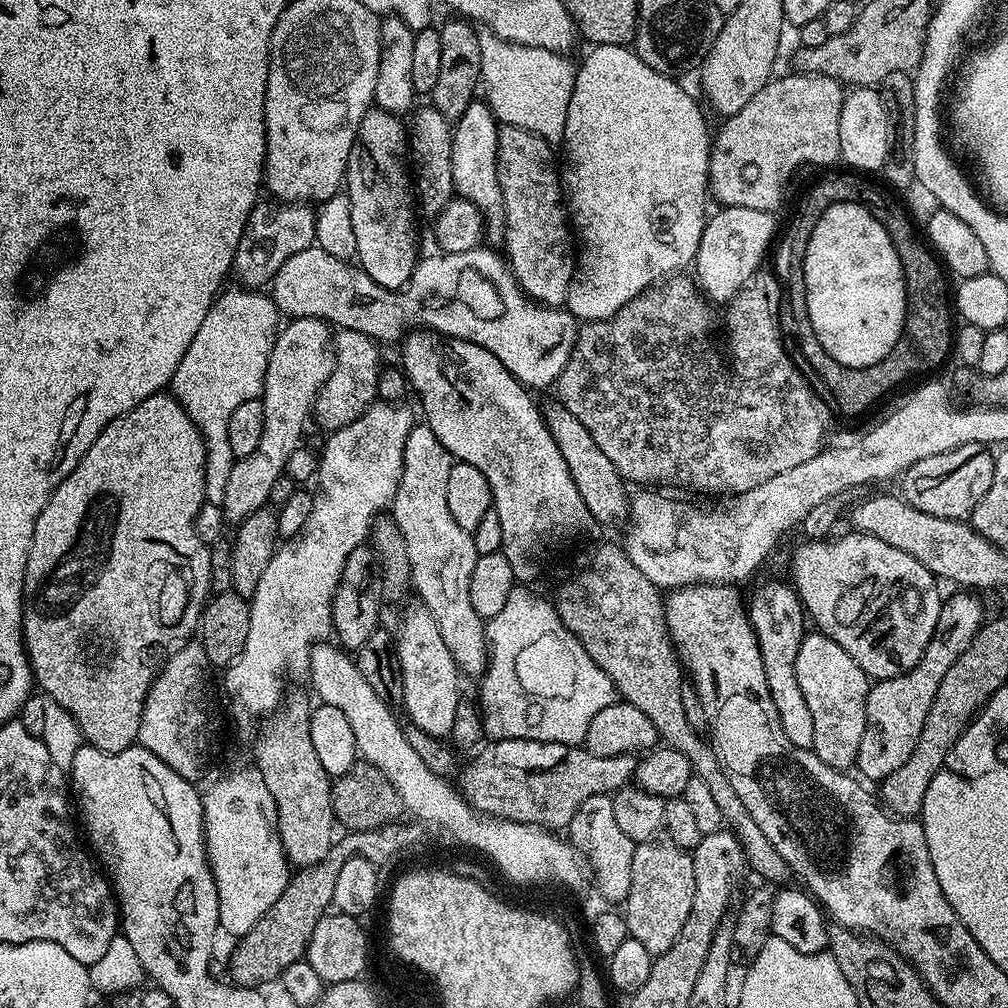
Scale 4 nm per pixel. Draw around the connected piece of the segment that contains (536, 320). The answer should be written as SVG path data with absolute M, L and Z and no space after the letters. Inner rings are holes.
M477 246L465 252L421 255L403 290L378 286L376 292L372 292L372 304L376 304L372 312L376 312L380 342L399 341L413 326L423 326L441 336L474 342L490 350L529 390L551 389L566 362L570 362L578 321L567 310L533 303L516 283L507 259L500 257L499 260L487 250Z

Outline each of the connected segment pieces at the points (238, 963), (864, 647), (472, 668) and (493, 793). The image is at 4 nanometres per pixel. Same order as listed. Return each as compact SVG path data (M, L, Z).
M332 845L321 863L303 865L295 871L274 906L235 943L237 946L230 958L229 977L235 987L253 990L265 987L266 982L275 977L277 979L285 969L293 967L303 959L314 926L332 905L339 871L348 860L344 848Z
M848 530L837 540L805 539L801 543L792 556L790 580L811 623L813 620L819 631L838 642L838 646L842 646L842 650L846 650L846 654L850 654L850 658L854 658L854 662L858 662L873 681L889 680L918 666L928 643L932 641L940 617L942 595L937 577L910 554L902 554L902 550L886 546L882 538L874 538L865 532Z
M427 423L413 426L406 438L402 478L390 505L390 515L398 530L402 530L402 538L406 538L406 555L410 558L412 571L411 587L420 595L417 596L419 601L434 614L434 622L438 622L442 639L457 668L465 677L480 678L489 658L486 621L470 602L470 574L474 574L477 558L472 534L454 522L454 514L450 514L450 506L446 503L446 485L453 463L454 457L442 442L438 442Z
M498 740L487 745L459 773L458 791L477 812L549 830L567 829L586 798L607 796L625 787L636 773L637 757L602 758L575 744L537 740Z

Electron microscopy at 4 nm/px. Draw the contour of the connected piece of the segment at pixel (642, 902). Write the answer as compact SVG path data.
M667 838L646 840L644 844L637 844L634 862L630 866L630 890L622 905L629 937L642 942L642 946L646 946L653 958L661 956L666 950L670 950L670 946L674 946L674 942L678 942L678 934L682 934L682 926L686 926L686 918L690 918L690 906L694 906L692 852L680 848Z

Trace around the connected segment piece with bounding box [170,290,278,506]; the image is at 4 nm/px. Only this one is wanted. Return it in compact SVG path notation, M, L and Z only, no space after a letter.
M260 290L228 291L221 291L206 318L202 318L202 326L198 326L190 350L182 354L182 362L178 362L178 370L174 370L170 385L171 395L204 436L206 500L219 506L223 505L226 481L230 479L234 463L228 441L230 417L242 402L261 399L266 366L278 331L278 311L271 295Z

